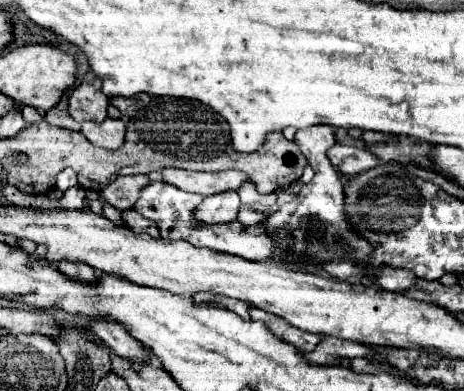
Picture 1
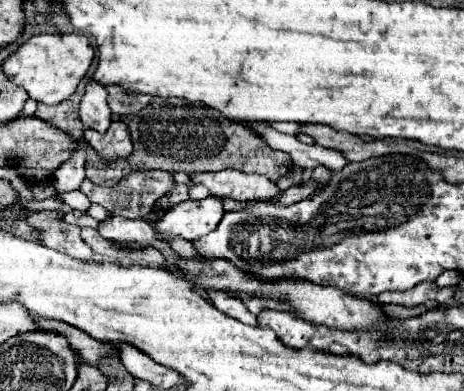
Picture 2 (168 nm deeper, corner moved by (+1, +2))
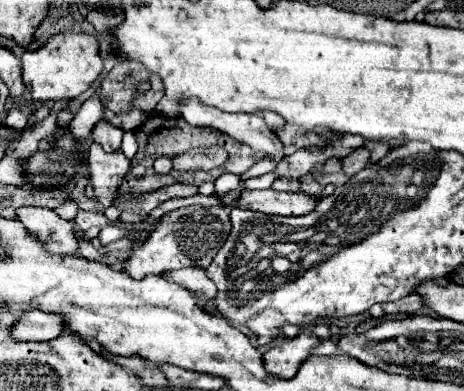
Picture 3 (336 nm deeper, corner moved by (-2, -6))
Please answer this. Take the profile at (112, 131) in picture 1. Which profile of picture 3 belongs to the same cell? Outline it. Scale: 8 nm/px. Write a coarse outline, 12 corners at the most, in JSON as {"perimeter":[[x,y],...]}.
{"perimeter":[[88,150],[90,182],[106,208],[116,198],[130,160],[122,150]]}

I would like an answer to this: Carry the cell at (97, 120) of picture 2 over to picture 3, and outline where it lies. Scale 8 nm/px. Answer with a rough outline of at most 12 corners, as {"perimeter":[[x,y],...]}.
{"perimeter":[[100,120],[92,138],[104,150],[118,150],[122,130]]}

